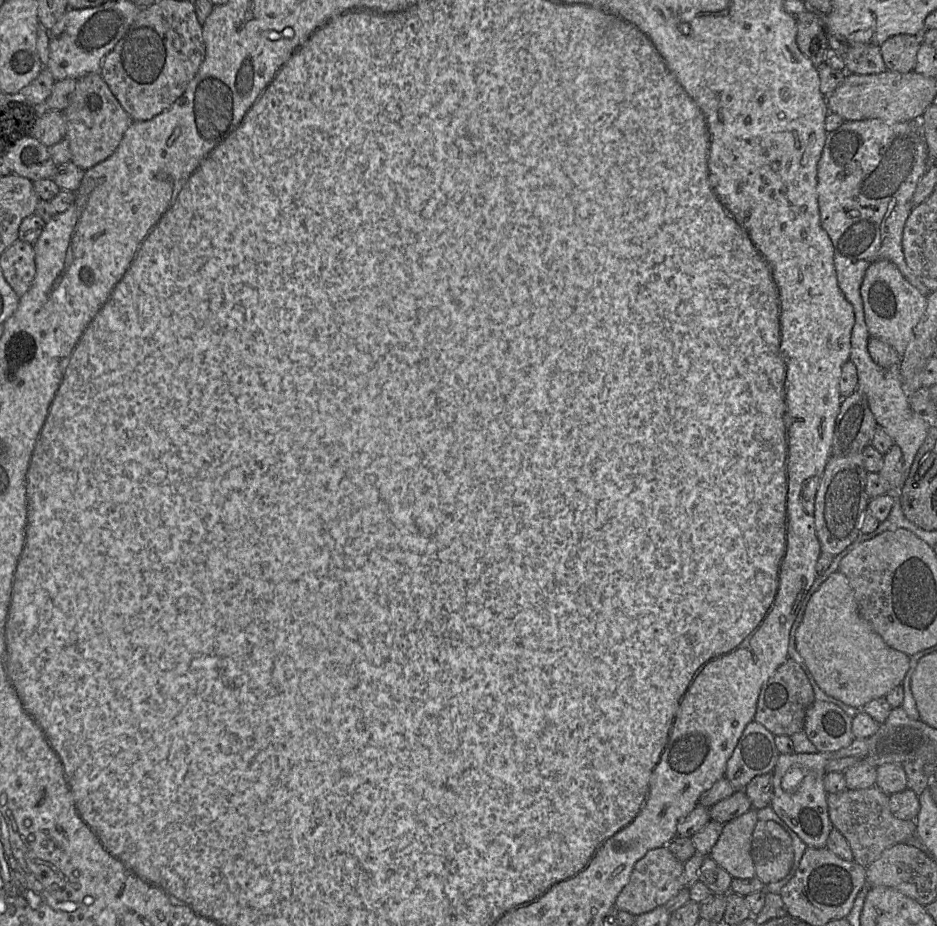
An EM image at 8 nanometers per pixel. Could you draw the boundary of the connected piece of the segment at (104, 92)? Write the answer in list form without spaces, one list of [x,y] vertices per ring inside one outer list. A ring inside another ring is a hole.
[[[99,72],[77,79],[75,90],[63,112],[71,161],[84,171],[111,156],[133,122]]]

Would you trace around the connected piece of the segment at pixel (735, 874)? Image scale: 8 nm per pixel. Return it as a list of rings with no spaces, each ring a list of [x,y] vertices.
[[[751,808],[746,813],[725,823],[709,854],[709,857],[733,878],[755,877],[751,842],[753,830],[759,820],[757,810],[759,809]]]

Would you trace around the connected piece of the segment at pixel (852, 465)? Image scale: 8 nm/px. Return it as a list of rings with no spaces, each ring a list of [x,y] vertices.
[[[862,452],[828,459],[815,496],[814,521],[821,553],[836,556],[861,534],[861,520],[870,501],[865,491],[867,473]]]

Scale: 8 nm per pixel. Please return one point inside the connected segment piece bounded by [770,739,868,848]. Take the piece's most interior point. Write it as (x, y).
(799, 798)

